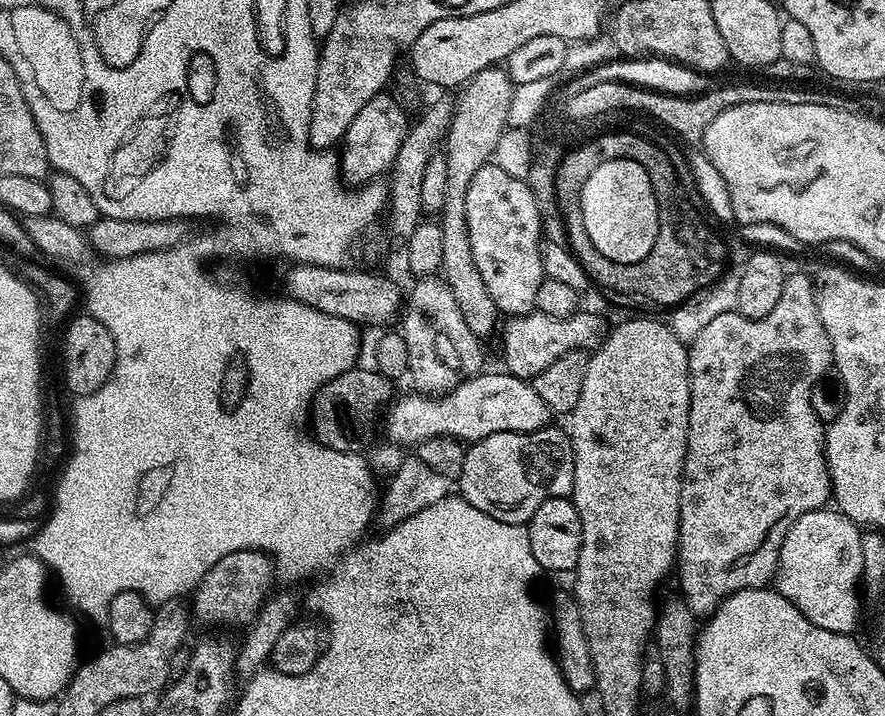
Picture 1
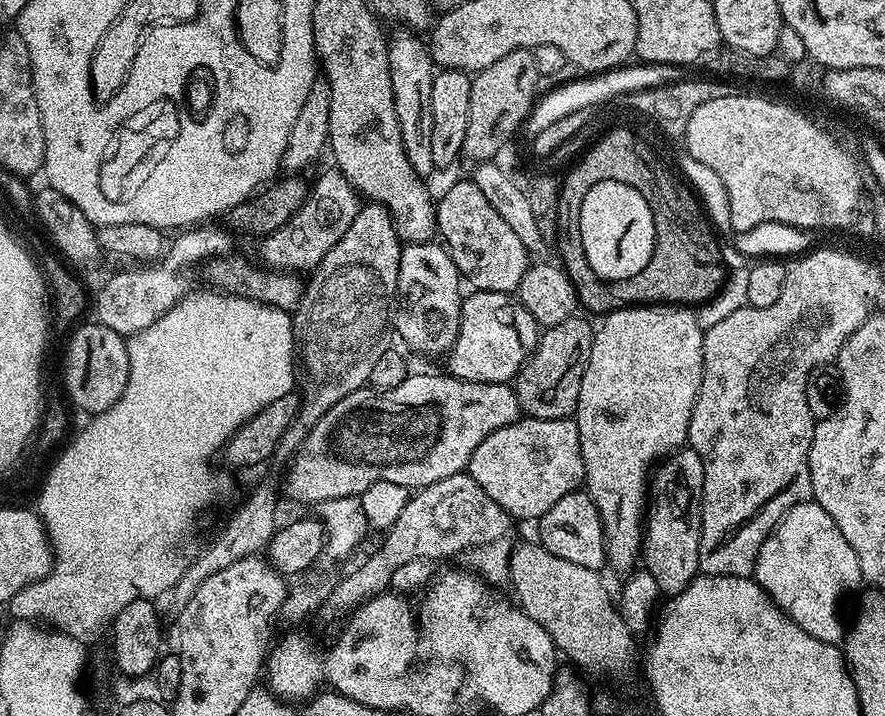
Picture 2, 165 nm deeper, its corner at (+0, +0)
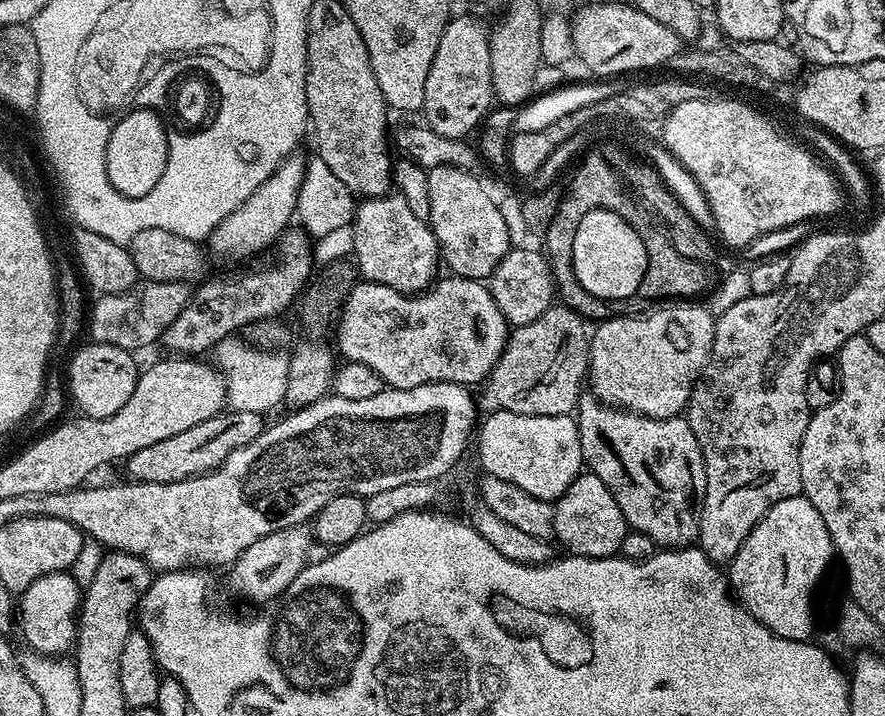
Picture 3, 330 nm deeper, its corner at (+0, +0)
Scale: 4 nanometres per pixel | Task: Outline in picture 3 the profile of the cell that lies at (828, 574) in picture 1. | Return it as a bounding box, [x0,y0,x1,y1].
[726,496,834,641]

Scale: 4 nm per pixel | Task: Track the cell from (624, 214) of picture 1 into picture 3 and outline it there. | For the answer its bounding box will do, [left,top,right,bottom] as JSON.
[572,208,648,302]

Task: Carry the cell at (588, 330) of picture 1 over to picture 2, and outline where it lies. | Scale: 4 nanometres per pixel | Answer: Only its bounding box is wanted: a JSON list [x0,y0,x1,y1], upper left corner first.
[447,292,541,384]

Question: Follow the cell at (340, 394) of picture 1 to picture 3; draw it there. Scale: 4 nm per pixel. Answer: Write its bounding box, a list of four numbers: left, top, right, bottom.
[126,410,264,484]

